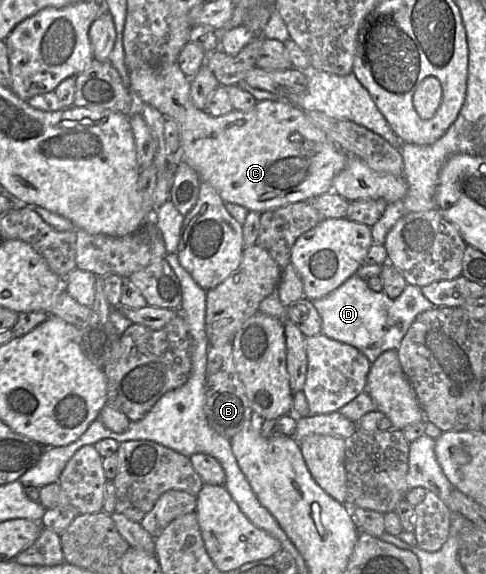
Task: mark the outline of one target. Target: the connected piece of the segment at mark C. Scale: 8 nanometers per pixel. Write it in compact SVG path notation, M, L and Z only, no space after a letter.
M178 62L168 66L141 67L129 71L129 87L131 92L135 93L145 104L149 104L157 109L166 119L171 119L177 123L180 132L179 160L186 162L193 170L195 170L201 181L209 183L225 203L230 202L239 204L247 208L249 211L263 213L287 204L311 200L316 196L333 191L333 180L345 166L348 154L334 144L321 129L312 124L303 109L291 104L291 102L262 100L257 101L256 105L249 111L238 111L233 109L228 114L214 117L205 111L197 109L191 102L190 79L191 78L185 76L181 71Z

